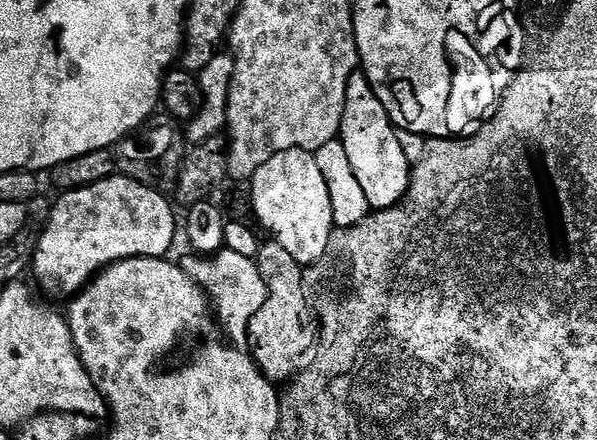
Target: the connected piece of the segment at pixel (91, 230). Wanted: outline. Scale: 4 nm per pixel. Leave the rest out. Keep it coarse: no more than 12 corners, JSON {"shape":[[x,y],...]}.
{"shape":[[122,174],[54,201],[33,261],[74,297],[108,264],[166,257],[175,212]]}

